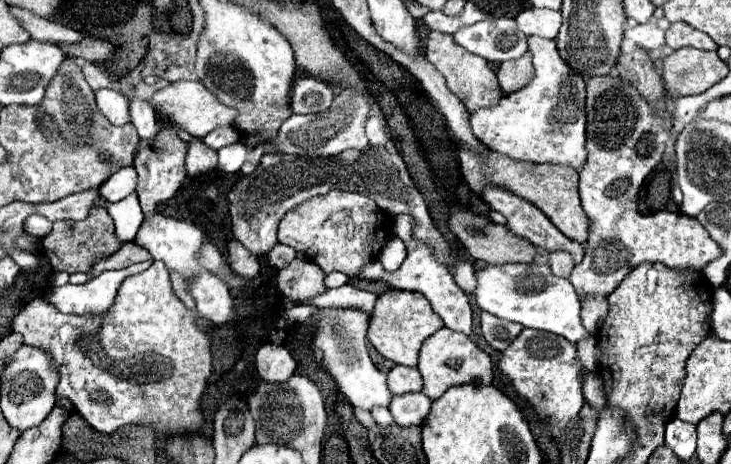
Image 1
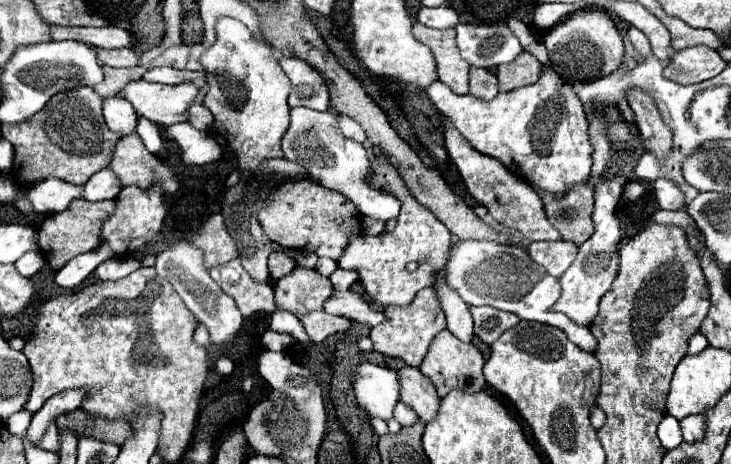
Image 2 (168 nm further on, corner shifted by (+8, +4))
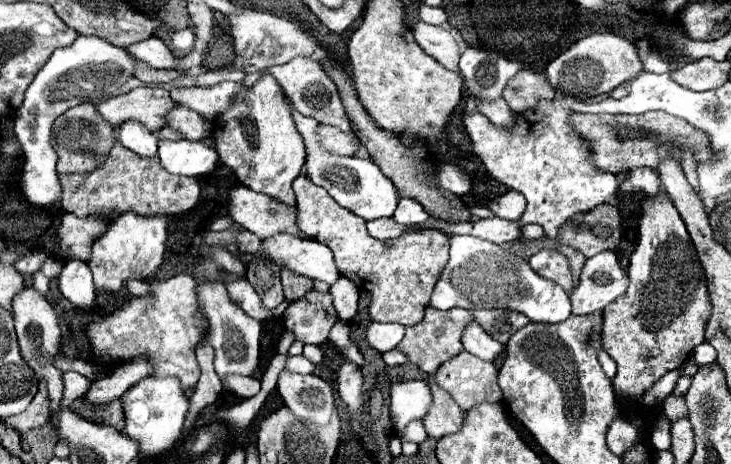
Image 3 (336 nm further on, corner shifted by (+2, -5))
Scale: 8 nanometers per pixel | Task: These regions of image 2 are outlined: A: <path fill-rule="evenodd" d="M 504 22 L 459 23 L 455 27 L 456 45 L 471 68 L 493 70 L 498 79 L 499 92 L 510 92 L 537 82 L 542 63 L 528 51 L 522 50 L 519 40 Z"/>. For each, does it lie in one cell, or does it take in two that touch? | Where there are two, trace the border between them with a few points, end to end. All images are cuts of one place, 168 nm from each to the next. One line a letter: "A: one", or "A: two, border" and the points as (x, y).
A: two, border (522, 51), (509, 62), (499, 64), (493, 70)

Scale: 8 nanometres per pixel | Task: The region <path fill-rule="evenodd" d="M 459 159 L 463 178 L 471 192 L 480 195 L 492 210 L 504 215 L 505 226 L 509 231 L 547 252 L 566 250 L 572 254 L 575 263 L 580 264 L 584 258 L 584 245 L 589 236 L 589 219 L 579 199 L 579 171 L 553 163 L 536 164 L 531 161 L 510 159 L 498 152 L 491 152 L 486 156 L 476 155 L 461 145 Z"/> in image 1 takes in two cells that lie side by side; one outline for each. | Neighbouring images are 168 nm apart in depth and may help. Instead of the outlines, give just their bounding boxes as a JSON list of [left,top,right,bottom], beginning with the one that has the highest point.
[[459,145,589,245],[480,184,585,264]]

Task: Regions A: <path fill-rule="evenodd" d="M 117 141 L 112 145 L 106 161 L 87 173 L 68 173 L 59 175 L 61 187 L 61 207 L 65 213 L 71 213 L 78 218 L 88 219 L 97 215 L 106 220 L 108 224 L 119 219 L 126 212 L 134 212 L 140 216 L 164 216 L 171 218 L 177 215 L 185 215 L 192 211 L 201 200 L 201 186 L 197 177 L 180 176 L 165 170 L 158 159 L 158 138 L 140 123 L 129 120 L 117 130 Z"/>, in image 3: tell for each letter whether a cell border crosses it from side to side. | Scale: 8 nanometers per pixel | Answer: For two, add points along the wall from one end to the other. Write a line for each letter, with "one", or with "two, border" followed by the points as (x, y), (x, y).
A: two, border (117, 141), (135, 153), (146, 157), (156, 157)

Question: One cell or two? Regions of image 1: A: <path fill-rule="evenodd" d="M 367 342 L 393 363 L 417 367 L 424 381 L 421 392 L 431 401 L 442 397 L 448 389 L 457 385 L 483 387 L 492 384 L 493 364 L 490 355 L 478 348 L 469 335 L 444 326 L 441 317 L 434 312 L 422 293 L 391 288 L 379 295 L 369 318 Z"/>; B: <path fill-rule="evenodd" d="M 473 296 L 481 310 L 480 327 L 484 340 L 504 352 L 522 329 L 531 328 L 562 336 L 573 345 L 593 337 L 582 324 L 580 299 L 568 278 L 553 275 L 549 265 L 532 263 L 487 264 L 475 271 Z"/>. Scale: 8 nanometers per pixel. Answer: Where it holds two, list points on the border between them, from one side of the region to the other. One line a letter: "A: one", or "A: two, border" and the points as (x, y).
A: two, border (445, 326), (436, 330), (421, 345), (416, 363), (417, 366)
B: two, border (481, 312), (487, 311), (502, 319), (518, 322), (525, 327)

